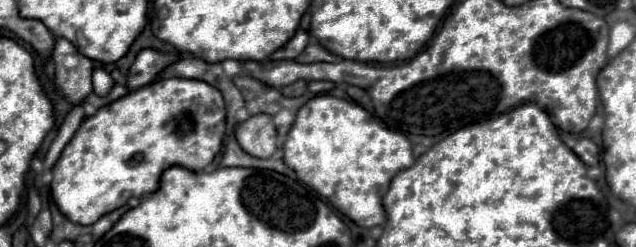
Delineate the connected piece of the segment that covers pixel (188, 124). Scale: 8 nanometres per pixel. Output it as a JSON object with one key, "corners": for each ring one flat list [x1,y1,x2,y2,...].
{"corners":[[181,78,157,80,157,82,149,84,149,86,143,86,143,88,139,88,139,90,133,90,133,92,129,92,127,96,123,96,123,98,119,98,119,100,115,100,115,102,103,106,103,108,99,108,93,116,89,116,89,118,85,118,85,120,81,122,79,130,75,132,75,136,71,138,71,142,63,148,59,160,57,160,55,166,53,166,53,182,51,182,53,200,55,200,55,204,59,206,59,210,61,210,71,222,83,224,83,226,85,226,85,224,95,224,101,216,105,216,105,214,109,214,109,212,113,212,113,210,125,206,129,198,133,198,133,196,141,198,143,194,155,192,155,190,159,188,159,184,161,184,163,172,165,172,167,168,171,168,171,166,181,166,181,168,187,168,187,170,193,170,193,172,201,172,205,166,209,166,209,164,213,162,215,154,221,150,223,134,225,134,225,104,223,104,223,96,221,96,221,92,219,92,217,88,213,88,211,84,201,82,201,80,181,80]]}

